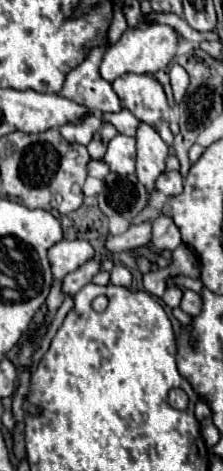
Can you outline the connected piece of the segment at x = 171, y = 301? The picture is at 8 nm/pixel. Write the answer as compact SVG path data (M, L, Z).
M167 287L167 291L165 291L165 295L163 295L163 301L165 301L165 305L169 305L171 309L173 307L177 307L179 305L179 301L181 301L181 289L179 287Z

